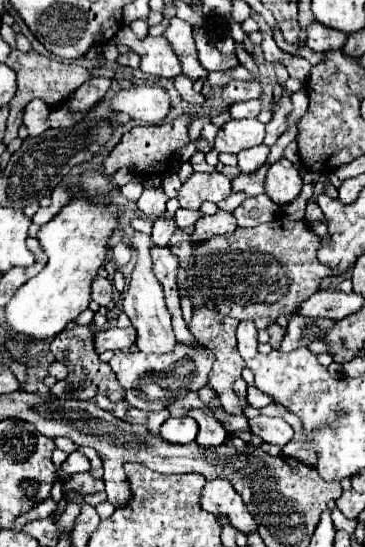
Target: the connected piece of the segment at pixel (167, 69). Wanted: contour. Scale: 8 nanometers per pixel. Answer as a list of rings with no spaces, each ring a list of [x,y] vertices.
[[[124,25],[115,35],[115,44],[126,45],[141,56],[141,70],[145,74],[163,76],[163,78],[177,78],[181,74],[181,64],[173,48],[163,36],[147,36],[137,38],[129,26]]]

